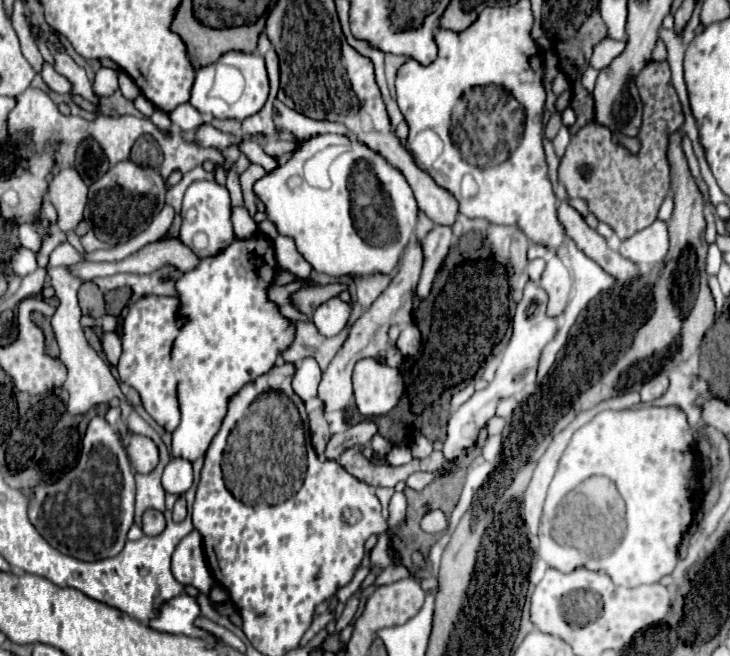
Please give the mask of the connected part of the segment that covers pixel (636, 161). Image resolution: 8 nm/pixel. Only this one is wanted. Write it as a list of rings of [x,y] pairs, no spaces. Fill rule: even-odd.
[[[666,60],[648,62],[636,76],[636,88],[644,104],[644,120],[638,134],[638,154],[632,156],[624,146],[614,144],[610,130],[592,122],[572,136],[558,168],[560,182],[566,186],[568,196],[586,200],[588,210],[600,222],[612,226],[620,240],[636,234],[656,220],[660,204],[670,190],[670,166],[666,160],[668,138],[684,122],[682,106],[674,86],[670,84],[670,66]]]

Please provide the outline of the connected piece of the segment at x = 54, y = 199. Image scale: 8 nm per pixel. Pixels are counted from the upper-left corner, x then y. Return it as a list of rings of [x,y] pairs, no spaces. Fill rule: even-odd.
[[[74,168],[60,170],[50,182],[48,200],[58,212],[60,230],[72,232],[84,216],[84,206],[88,202],[88,186],[82,182]]]

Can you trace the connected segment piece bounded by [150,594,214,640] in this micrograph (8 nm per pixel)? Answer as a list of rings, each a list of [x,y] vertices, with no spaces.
[[[180,594],[176,598],[168,600],[168,604],[164,604],[164,608],[160,608],[160,616],[150,622],[150,628],[158,630],[158,632],[166,632],[166,634],[204,636],[204,638],[214,640],[214,636],[208,636],[206,632],[192,628],[196,616],[200,616],[200,606],[198,606],[196,598],[190,594]]]

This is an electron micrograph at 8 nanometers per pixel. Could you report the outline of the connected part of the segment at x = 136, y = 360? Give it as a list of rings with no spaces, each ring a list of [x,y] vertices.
[[[144,296],[130,306],[124,318],[122,356],[118,362],[120,380],[136,388],[146,412],[166,432],[172,432],[180,424],[180,408],[176,400],[176,372],[170,364],[172,336],[176,336],[176,298]]]

